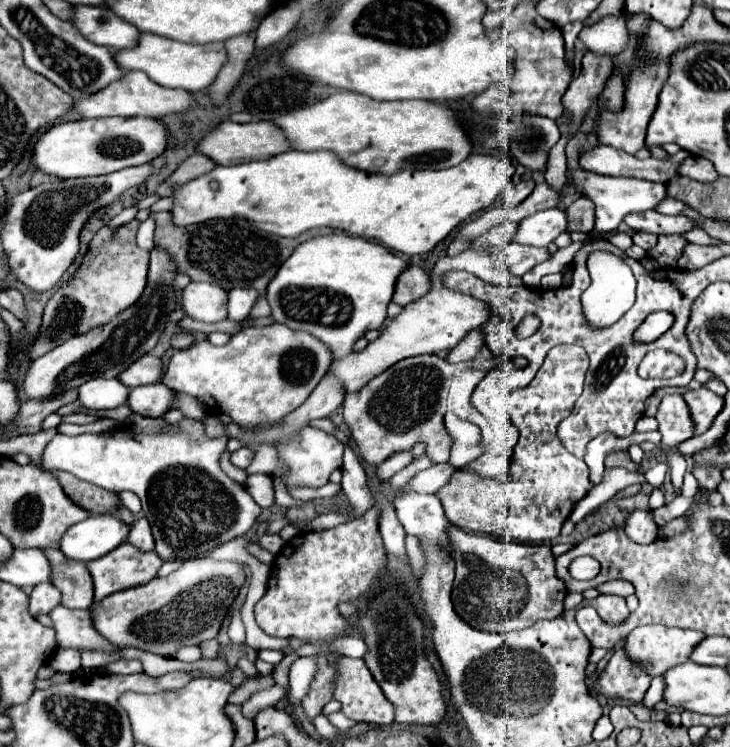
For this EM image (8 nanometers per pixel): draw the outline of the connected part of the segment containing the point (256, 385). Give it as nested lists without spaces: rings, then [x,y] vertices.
[[[272,323],[264,327],[244,327],[242,331],[234,333],[232,339],[222,347],[214,347],[208,341],[196,341],[186,351],[176,351],[168,363],[162,383],[166,383],[172,391],[182,391],[200,399],[208,409],[226,413],[234,423],[246,427],[256,423],[272,423],[300,407],[320,383],[330,363],[332,353],[320,339],[304,331],[288,329],[284,323]]]

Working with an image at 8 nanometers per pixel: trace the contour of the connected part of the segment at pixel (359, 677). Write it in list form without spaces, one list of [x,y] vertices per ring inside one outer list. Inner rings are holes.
[[[340,657],[336,663],[336,679],[334,679],[334,699],[342,703],[342,713],[354,721],[364,723],[376,723],[376,725],[388,725],[394,721],[394,707],[388,703],[386,695],[370,675],[368,667],[362,659],[352,657]]]

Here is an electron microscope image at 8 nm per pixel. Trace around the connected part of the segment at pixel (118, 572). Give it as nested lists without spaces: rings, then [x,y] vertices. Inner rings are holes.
[[[132,543],[116,547],[116,551],[104,555],[104,559],[86,563],[94,581],[94,601],[98,603],[110,593],[148,583],[158,575],[162,563],[164,561],[158,559],[154,551],[140,551],[138,547],[132,547]]]

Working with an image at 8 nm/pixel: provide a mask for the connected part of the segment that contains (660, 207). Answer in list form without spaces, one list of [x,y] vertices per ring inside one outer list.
[[[666,197],[656,207],[656,211],[665,215],[680,215],[684,209],[689,208],[677,199]]]

